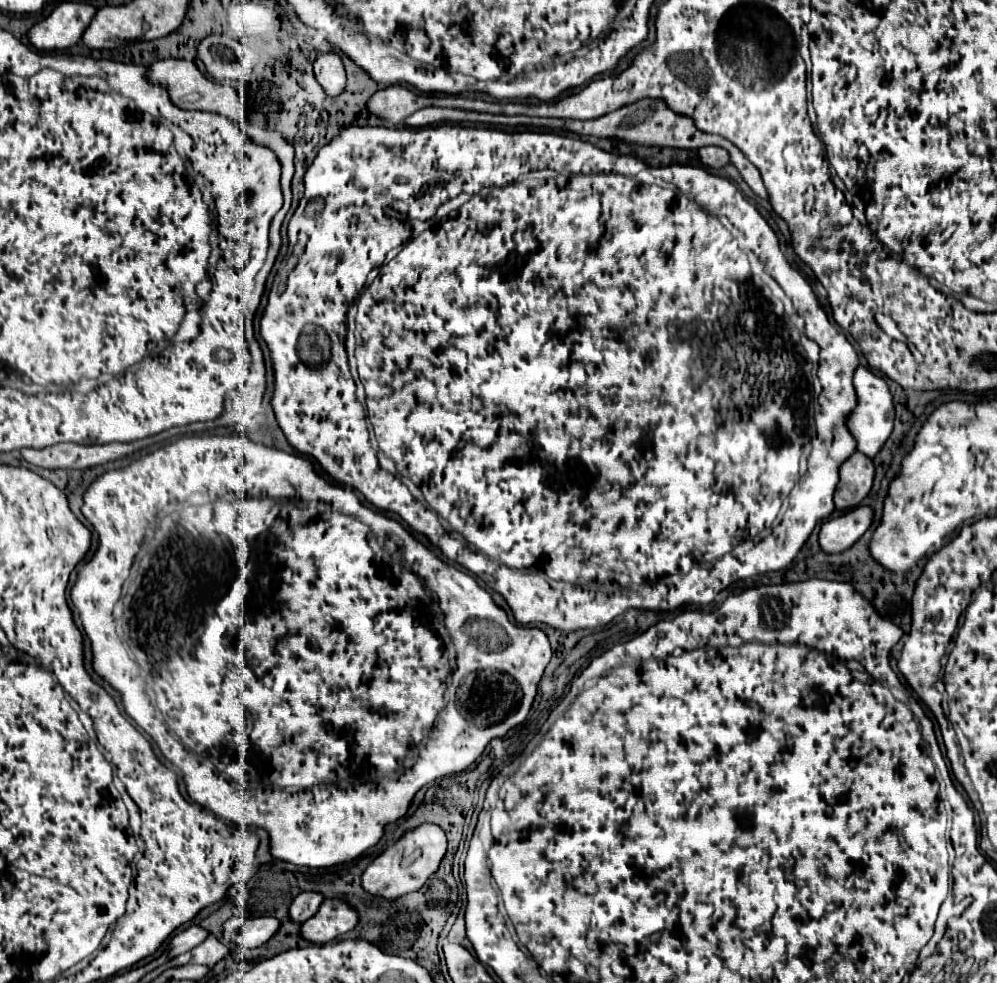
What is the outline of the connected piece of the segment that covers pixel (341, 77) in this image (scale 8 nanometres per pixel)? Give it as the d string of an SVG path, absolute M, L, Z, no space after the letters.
M335 51L321 53L315 59L313 67L315 67L315 77L323 85L327 95L335 97L335 95L343 93L343 89L345 89L345 67L343 67L341 57Z

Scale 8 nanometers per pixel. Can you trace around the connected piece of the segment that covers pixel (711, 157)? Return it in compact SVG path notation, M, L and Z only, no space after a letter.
M715 145L701 147L699 149L699 157L701 157L701 161L705 165L709 165L713 169L721 169L721 167L729 165L729 153L725 149L721 149L721 147L715 147Z

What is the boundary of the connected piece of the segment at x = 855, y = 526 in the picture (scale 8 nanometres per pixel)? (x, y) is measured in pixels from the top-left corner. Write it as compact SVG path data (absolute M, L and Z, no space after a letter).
M863 505L847 511L837 519L829 519L821 525L819 543L825 553L841 553L849 549L873 523L873 509Z

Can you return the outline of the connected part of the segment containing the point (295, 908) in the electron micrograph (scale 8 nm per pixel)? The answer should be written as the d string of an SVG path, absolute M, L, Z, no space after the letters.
M303 891L303 893L299 893L299 895L293 899L291 909L289 909L291 919L297 921L297 923L307 921L307 919L319 909L319 905L323 903L323 899L325 899L325 897L323 897L323 893L319 893L319 891Z

